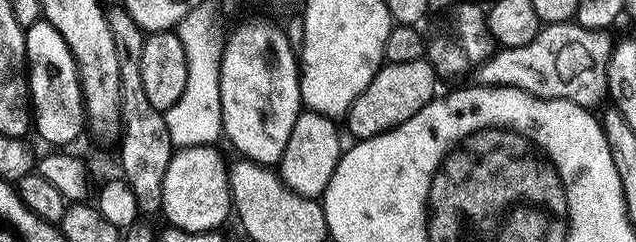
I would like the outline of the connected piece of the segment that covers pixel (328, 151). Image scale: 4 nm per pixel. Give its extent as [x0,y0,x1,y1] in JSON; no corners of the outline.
[277,109,345,199]

